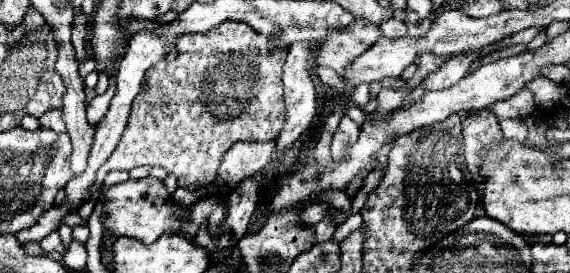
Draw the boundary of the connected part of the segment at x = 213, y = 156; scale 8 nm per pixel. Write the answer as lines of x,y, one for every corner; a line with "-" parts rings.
226,21
210,33
176,39
178,57
146,71
148,89
134,99
128,127
108,161
100,167
96,187
108,171
158,165
176,177
178,187
196,191
216,179
226,151
238,141
272,141
284,123
282,65
286,47
258,35
242,21

